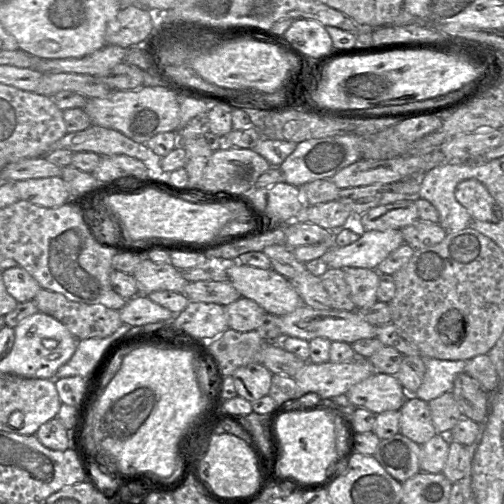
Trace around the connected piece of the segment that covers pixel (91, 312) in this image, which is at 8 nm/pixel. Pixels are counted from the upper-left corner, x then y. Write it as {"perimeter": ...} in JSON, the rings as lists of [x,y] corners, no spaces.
{"perimeter":[[[43,288],[32,300],[38,312],[61,322],[78,341],[108,337],[123,324],[118,310],[101,304],[73,302],[60,293]]]}

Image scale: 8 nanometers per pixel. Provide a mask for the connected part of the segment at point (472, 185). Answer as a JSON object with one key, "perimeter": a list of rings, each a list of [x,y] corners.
{"perimeter":[[[466,179],[458,183],[455,198],[468,210],[472,219],[490,223],[499,221],[499,209],[493,197],[477,179]]]}

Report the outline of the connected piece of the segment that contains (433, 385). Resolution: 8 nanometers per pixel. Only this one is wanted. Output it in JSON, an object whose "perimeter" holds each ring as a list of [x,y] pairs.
{"perimeter":[[[425,358],[426,373],[424,380],[414,395],[426,402],[451,392],[454,380],[460,373],[465,372],[467,361],[445,361]]]}

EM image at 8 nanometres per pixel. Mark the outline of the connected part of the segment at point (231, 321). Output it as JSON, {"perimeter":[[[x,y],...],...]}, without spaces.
{"perimeter":[[[242,296],[224,308],[227,313],[228,327],[239,332],[256,330],[262,324],[266,313],[255,301]]]}

